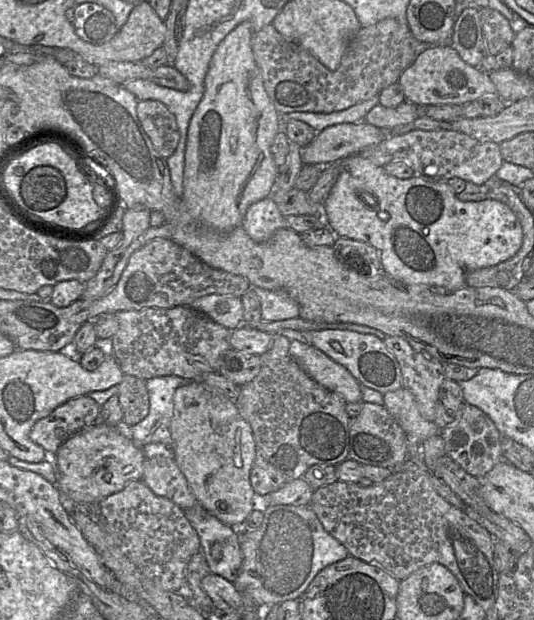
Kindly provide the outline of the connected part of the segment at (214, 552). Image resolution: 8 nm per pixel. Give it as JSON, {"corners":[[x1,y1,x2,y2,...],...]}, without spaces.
{"corners":[[200,505,186,509,184,513,199,536,200,551,210,572,235,582,242,564,240,527,223,524]]}

